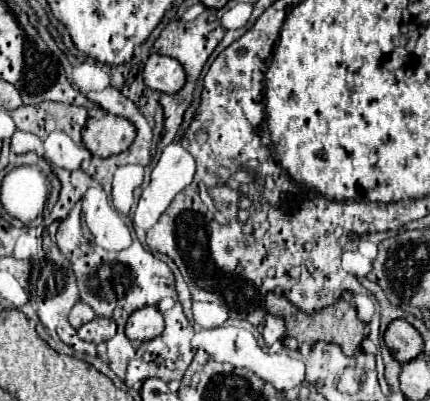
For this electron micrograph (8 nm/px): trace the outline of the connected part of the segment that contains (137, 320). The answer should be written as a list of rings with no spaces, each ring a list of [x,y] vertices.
[[[144,306],[130,314],[126,322],[126,336],[130,340],[152,340],[164,330],[164,318],[156,306]]]

